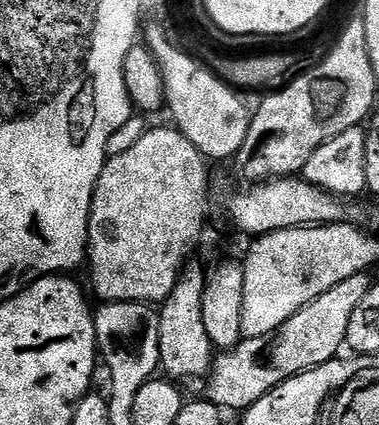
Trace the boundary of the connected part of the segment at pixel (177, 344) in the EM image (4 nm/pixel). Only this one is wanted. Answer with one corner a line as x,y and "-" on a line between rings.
191,259
182,266
176,279
176,287
172,287
172,295
162,302
159,312
159,363
160,369
167,378
183,383
189,377
205,378
214,364
216,350
208,339
208,331
204,331
204,287
207,270
197,259

